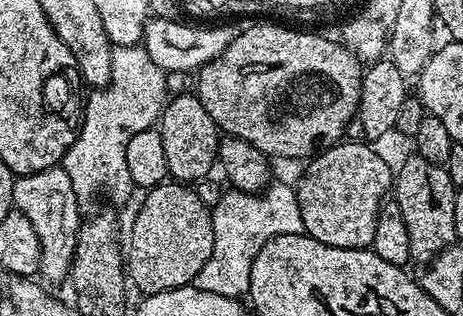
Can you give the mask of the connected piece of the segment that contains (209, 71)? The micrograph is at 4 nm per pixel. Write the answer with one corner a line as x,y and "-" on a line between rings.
260,23
240,29
220,55
199,69
196,94
223,134
248,141
272,159
303,160
345,136
346,127
359,110
364,65
337,40
334,42
322,35
308,33
306,29
282,25

